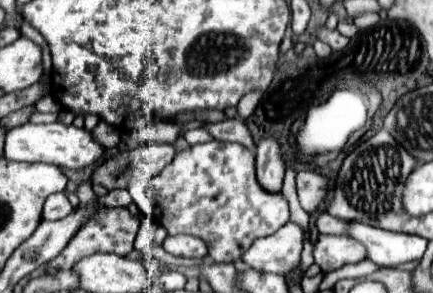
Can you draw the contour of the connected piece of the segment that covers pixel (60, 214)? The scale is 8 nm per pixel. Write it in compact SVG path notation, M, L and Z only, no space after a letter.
M54 193L46 199L44 209L42 209L42 219L46 221L56 221L56 219L64 219L66 215L70 215L70 211L74 211L74 207L68 201L66 193Z

